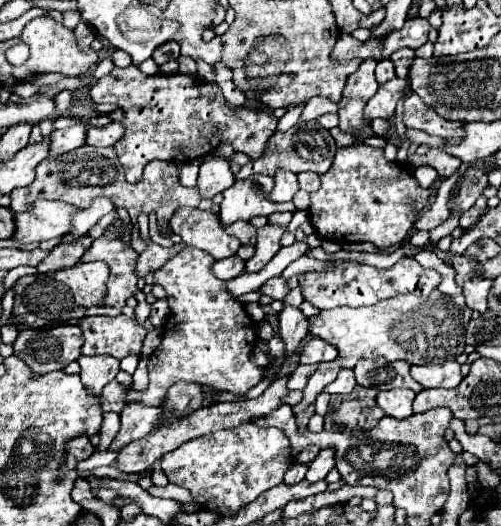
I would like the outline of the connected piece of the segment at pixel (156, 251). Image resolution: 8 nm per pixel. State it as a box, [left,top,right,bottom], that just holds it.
[135,242,185,276]

